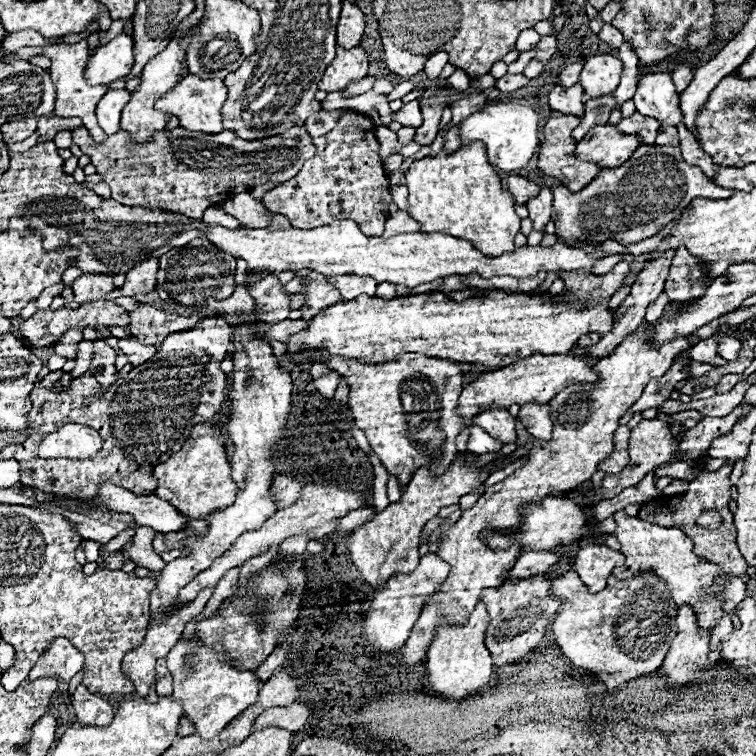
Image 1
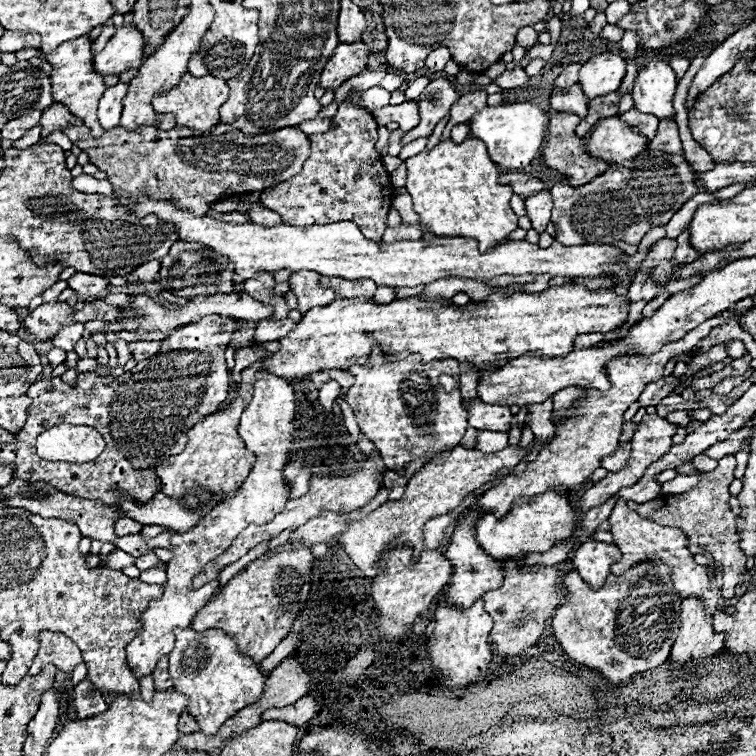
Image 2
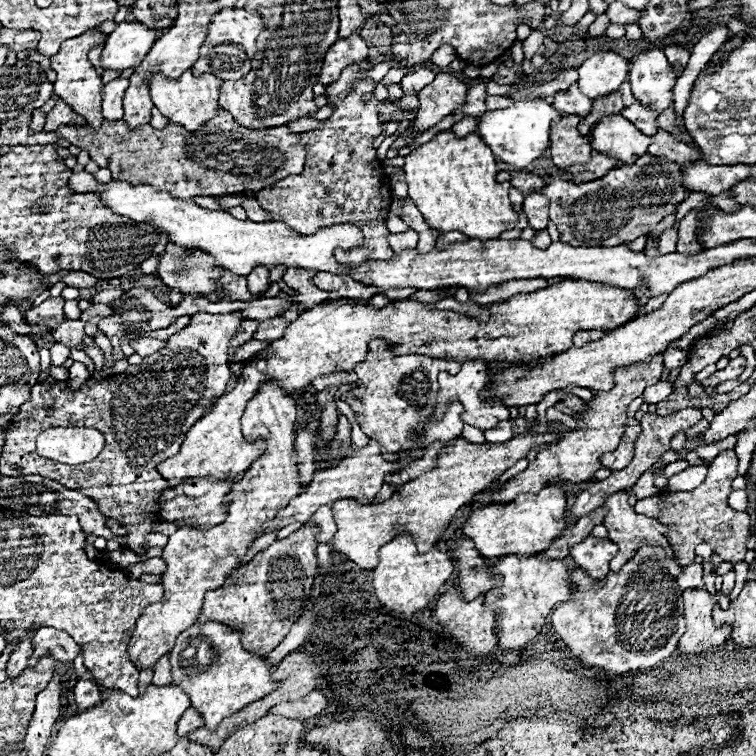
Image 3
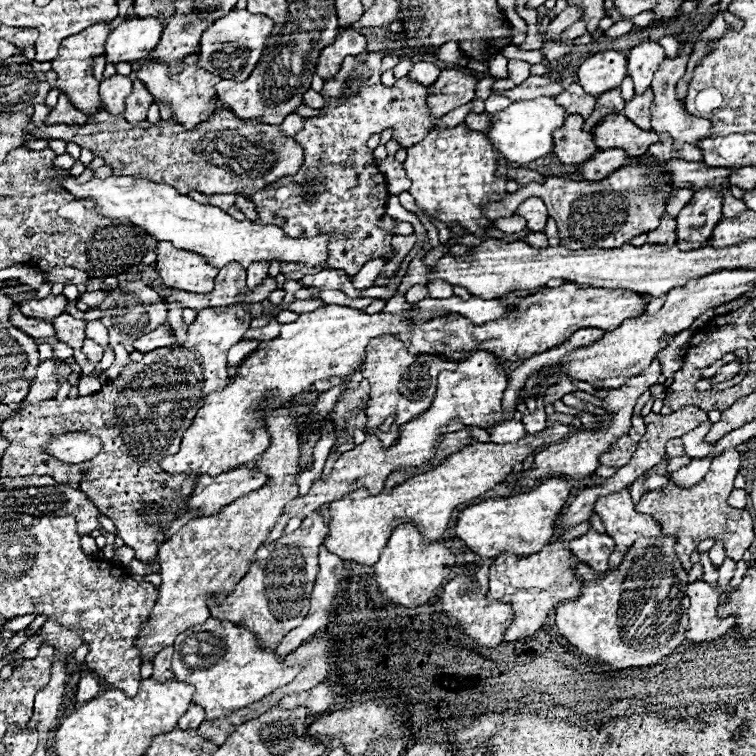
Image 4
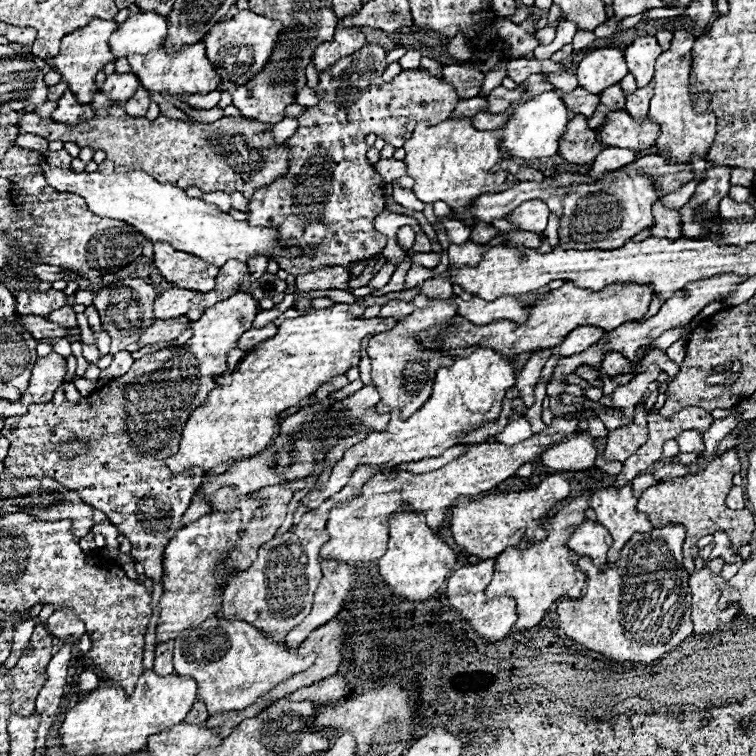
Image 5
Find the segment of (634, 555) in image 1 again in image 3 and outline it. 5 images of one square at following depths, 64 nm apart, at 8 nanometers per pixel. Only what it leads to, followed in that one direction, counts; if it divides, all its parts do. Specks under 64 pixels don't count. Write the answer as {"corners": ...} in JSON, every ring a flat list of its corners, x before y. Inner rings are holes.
{"corners":[[624,490,606,496,606,500,604,500,602,506,608,510,606,516,604,516,604,526,608,528,610,540,618,544,618,554,610,560,610,570,612,570,612,572,618,572,618,570,620,570,620,568,622,568,622,566,624,566,624,564,634,556,634,552,640,548,642,542,668,546,668,538,666,538,668,528,666,528,664,524,660,524,658,520,654,520,654,518,648,518,648,516,636,514,634,508,628,504,628,494,626,494],[695,562,684,566,684,568,682,568,682,574,680,574,676,580,678,580,678,588,680,588,680,590,686,590,686,588,704,588,702,566]]}

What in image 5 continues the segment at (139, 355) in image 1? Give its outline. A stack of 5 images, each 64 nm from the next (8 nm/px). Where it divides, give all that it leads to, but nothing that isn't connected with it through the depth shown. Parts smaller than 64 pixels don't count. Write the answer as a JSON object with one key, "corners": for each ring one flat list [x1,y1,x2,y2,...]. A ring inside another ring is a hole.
{"corners":[[178,316,178,318,170,318,170,320,156,320,150,328,146,328,146,332,142,332,140,346,152,346,158,342,176,340,184,330,188,330,188,326,190,326,188,316]]}

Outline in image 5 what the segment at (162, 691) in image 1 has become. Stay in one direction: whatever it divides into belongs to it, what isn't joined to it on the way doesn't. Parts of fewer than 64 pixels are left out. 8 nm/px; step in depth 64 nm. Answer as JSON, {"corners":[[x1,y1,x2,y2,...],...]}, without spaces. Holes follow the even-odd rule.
{"corners":[[174,640,162,642,156,646,156,662,154,662,154,672,160,676,168,676,174,672,172,668,172,650,174,650]]}

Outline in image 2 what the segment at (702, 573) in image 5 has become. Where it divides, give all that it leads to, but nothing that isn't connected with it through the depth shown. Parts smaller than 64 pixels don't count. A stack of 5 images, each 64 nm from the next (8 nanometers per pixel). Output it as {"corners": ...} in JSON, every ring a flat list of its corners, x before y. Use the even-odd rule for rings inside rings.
{"corners":[[684,598,680,618,682,628,672,646,672,662,682,666,688,660,706,658,724,648,724,632,714,632,712,618,706,616,702,598]]}

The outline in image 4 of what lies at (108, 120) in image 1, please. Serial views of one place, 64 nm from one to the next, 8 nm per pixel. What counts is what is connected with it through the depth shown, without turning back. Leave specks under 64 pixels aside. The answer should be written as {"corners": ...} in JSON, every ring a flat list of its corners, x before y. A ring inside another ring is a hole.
{"corners":[[110,76,100,82,100,96,104,102,104,108,110,114,122,114,126,96,132,92,132,80,128,76]]}

